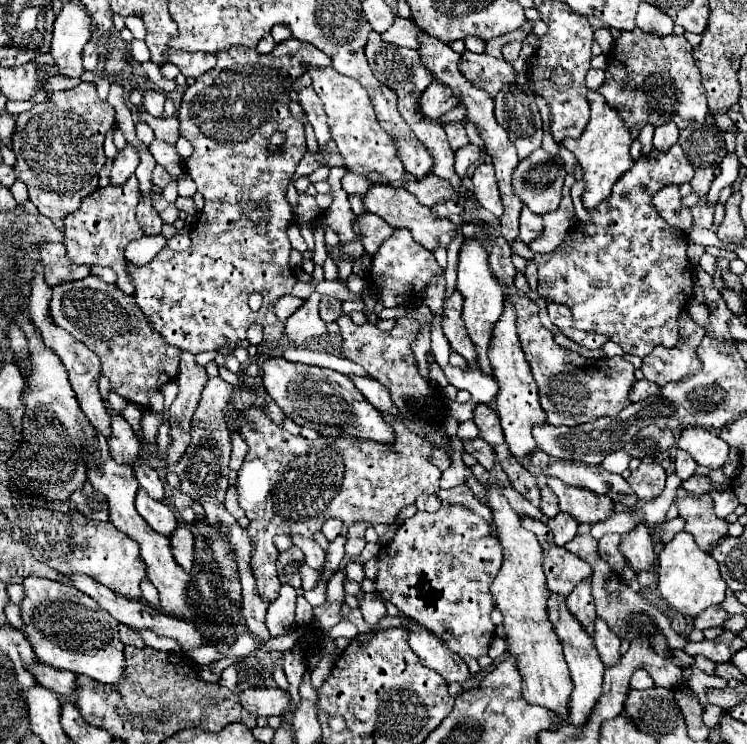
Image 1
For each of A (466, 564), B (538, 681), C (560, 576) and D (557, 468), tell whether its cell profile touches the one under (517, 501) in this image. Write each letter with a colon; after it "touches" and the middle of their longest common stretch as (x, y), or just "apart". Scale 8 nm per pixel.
A: apart
B: touches (509, 503)
C: touches (534, 519)
D: apart

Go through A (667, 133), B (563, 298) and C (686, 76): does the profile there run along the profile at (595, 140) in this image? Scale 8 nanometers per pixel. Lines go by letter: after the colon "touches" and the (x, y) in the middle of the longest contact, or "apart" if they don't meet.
A: apart
B: touches (611, 189)
C: touches (614, 107)

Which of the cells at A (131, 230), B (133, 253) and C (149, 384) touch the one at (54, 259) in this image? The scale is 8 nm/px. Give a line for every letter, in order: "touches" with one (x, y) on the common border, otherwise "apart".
A: touches (72, 260)
B: apart
C: touches (71, 280)

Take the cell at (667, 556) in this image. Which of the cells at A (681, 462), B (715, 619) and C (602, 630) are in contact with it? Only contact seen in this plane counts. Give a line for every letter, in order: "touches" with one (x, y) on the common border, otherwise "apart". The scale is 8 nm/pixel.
A: apart
B: touches (705, 609)
C: apart

